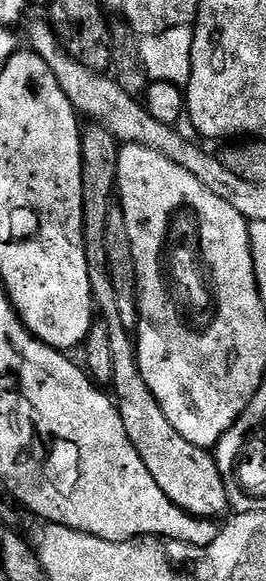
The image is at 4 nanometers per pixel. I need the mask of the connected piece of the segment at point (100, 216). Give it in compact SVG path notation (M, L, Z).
M93 123L91 127L80 138L84 249L94 304L99 315L100 312L104 315L102 323L109 330L114 363L111 387L122 426L126 426L130 442L134 442L142 462L146 462L146 470L150 470L150 478L158 482L162 494L166 494L166 498L170 498L170 502L174 502L183 512L203 520L215 521L220 518L216 516L227 517L230 512L228 491L216 465L216 457L209 449L194 446L194 442L186 442L186 438L182 438L182 434L170 426L170 418L166 418L158 398L154 398L150 386L146 386L146 378L142 378L133 333L122 322L122 314L118 314L118 298L114 294L114 282L110 282L110 258L106 252L106 222L110 219L110 210L118 196L116 179L122 144L100 123Z

